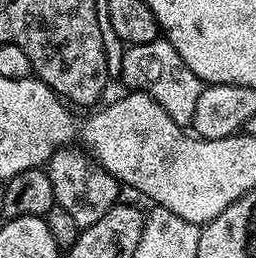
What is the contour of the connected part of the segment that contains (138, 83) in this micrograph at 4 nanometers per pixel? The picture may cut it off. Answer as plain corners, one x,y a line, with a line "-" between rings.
158,38
142,44
130,44
124,49
121,56
121,80
126,89
135,92
146,92
163,110
171,117
180,128
188,129
193,123
195,114
195,102
199,102
199,94
203,87
203,81
179,58
179,50
171,46
171,42
164,38

